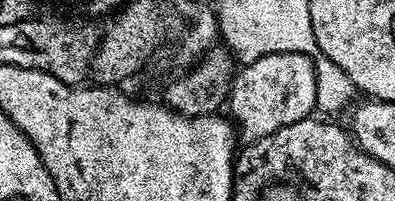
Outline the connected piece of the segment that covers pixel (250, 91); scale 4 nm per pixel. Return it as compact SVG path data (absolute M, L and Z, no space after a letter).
M302 53L263 55L234 76L227 98L228 116L235 122L242 142L270 137L291 123L299 123L317 108L313 58Z

